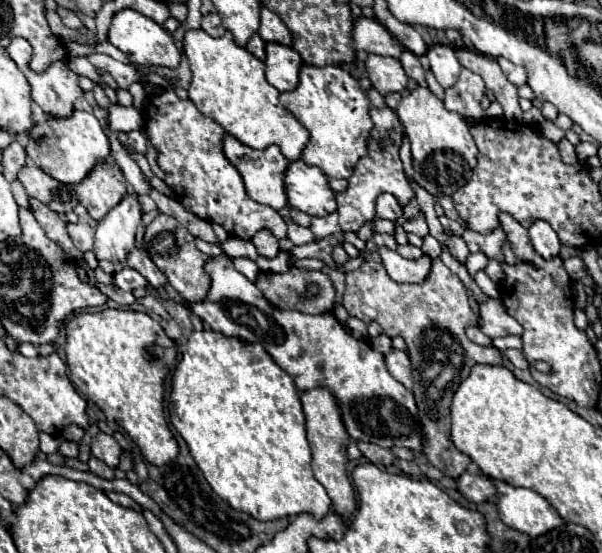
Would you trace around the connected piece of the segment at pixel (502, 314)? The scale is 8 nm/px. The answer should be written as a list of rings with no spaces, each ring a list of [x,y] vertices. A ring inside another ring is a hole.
[[[490,299],[480,305],[480,321],[482,321],[480,329],[492,339],[506,337],[506,335],[520,337],[524,331],[522,325],[514,317],[508,315],[508,311],[500,299]]]

